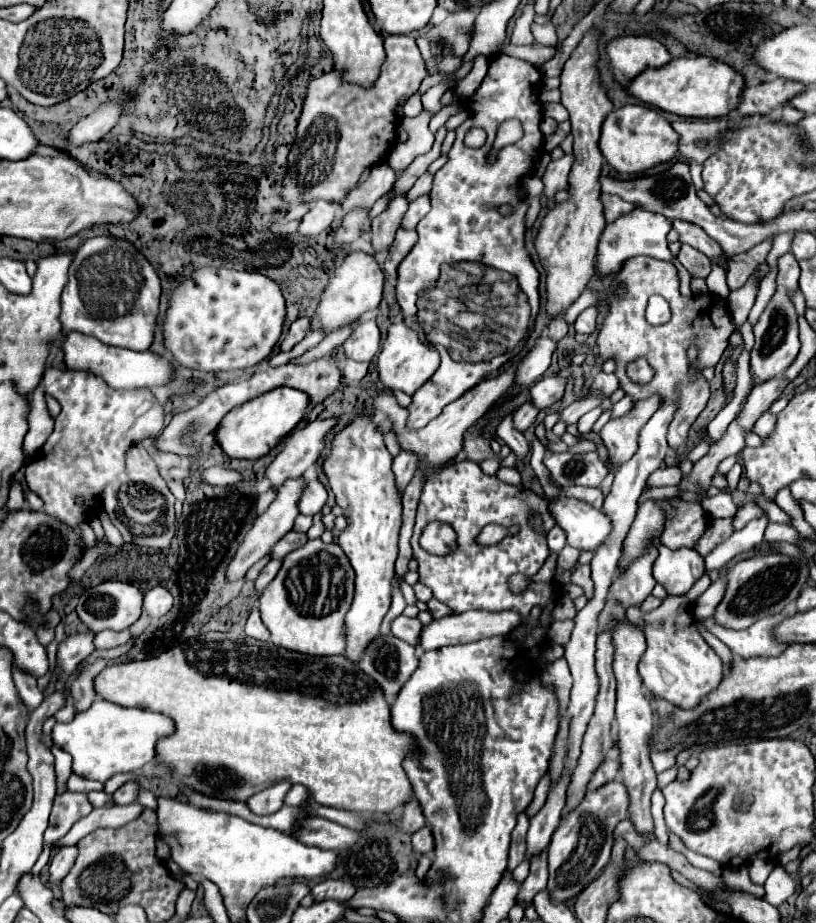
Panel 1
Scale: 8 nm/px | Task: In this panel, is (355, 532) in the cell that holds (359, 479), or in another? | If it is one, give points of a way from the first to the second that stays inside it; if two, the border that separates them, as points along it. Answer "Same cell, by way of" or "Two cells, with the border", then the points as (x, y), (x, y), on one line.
Same cell, by way of (356, 506)

